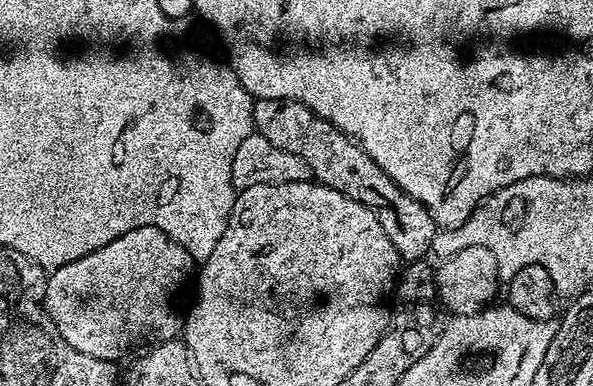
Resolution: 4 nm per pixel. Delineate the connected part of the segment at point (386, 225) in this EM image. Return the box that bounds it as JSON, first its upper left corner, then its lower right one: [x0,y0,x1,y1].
[253,98,435,263]

